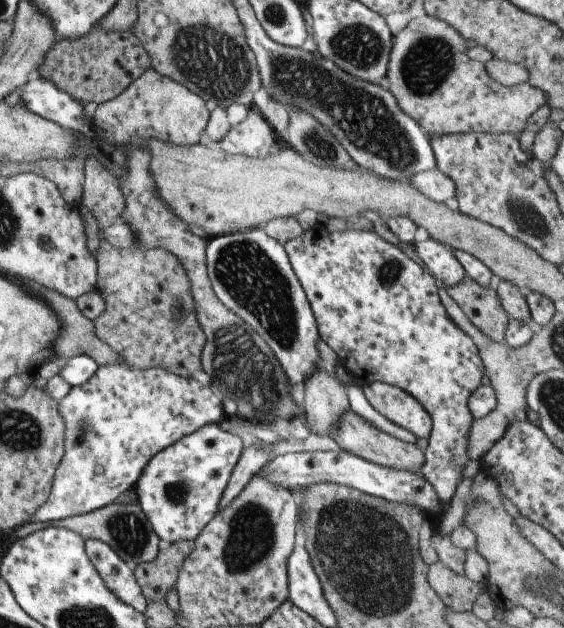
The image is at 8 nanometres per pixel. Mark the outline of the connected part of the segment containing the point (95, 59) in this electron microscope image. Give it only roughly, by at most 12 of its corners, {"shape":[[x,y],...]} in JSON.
{"shape":[[132,31],[54,41],[36,74],[82,105],[150,65]]}

